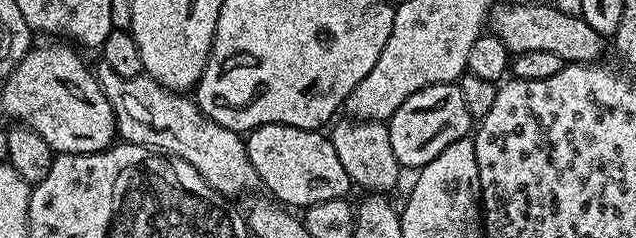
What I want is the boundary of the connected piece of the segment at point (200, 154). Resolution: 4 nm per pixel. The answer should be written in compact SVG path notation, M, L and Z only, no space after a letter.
M105 65L98 68L97 78L115 114L120 140L189 161L189 165L193 165L193 169L197 169L208 185L221 195L243 197L260 186L257 169L253 169L249 161L244 136L211 120L199 110L195 101L187 100L186 94L168 91L146 73L137 77L121 77Z

